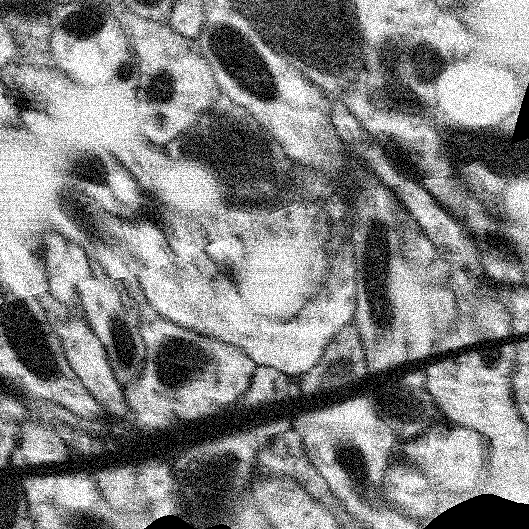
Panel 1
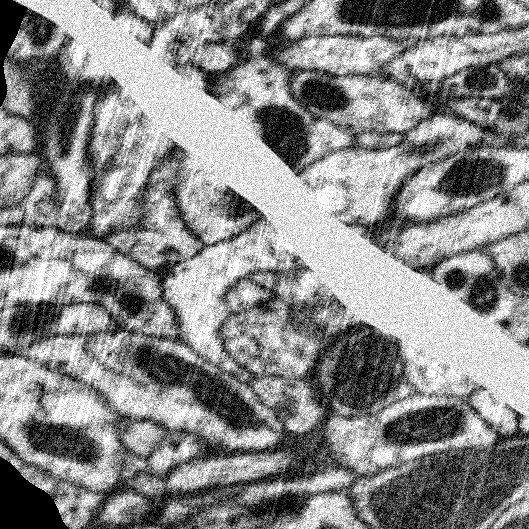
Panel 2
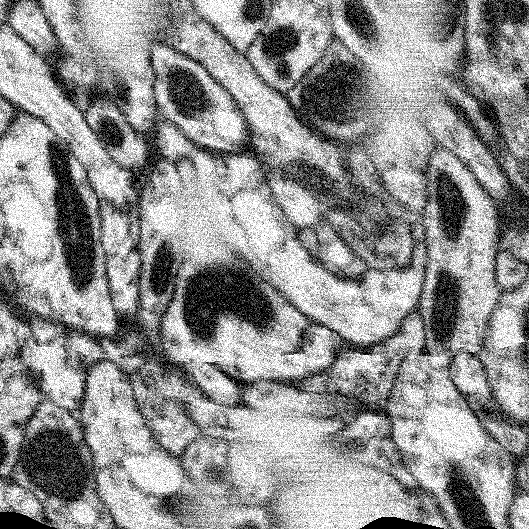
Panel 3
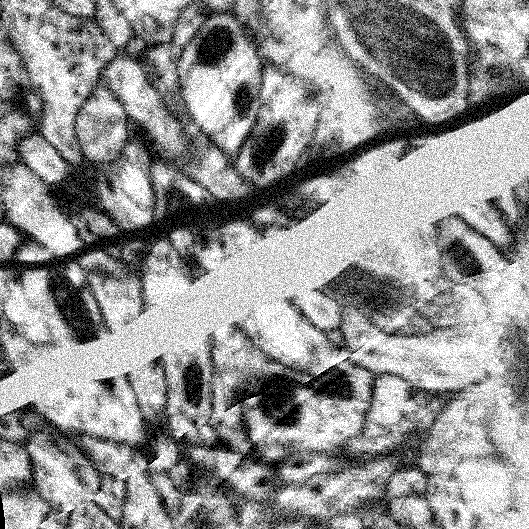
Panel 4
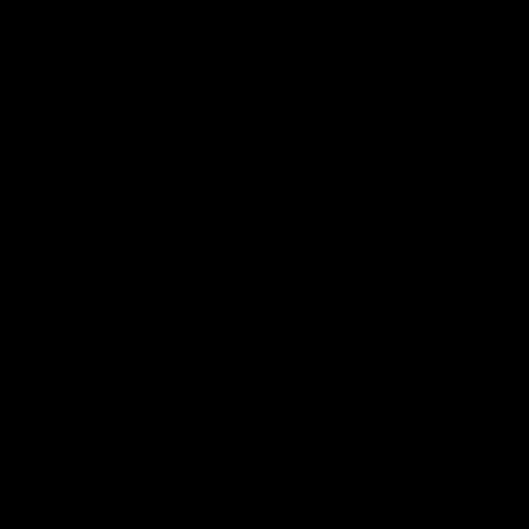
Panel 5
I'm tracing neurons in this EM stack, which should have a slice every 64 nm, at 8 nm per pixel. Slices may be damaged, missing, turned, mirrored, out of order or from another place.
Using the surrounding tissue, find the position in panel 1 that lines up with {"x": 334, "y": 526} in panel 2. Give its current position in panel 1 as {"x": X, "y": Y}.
{"x": 386, "y": 98}

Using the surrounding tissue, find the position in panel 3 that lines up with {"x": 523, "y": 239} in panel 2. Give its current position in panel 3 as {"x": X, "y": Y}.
{"x": 224, "y": 31}

